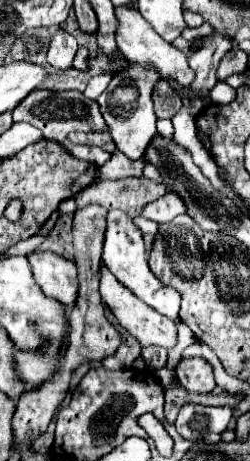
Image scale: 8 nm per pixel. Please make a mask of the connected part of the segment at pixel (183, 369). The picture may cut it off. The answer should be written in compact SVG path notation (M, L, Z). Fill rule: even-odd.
M184 357L176 367L176 377L184 389L192 393L210 393L216 383L212 375L212 365L202 357Z

